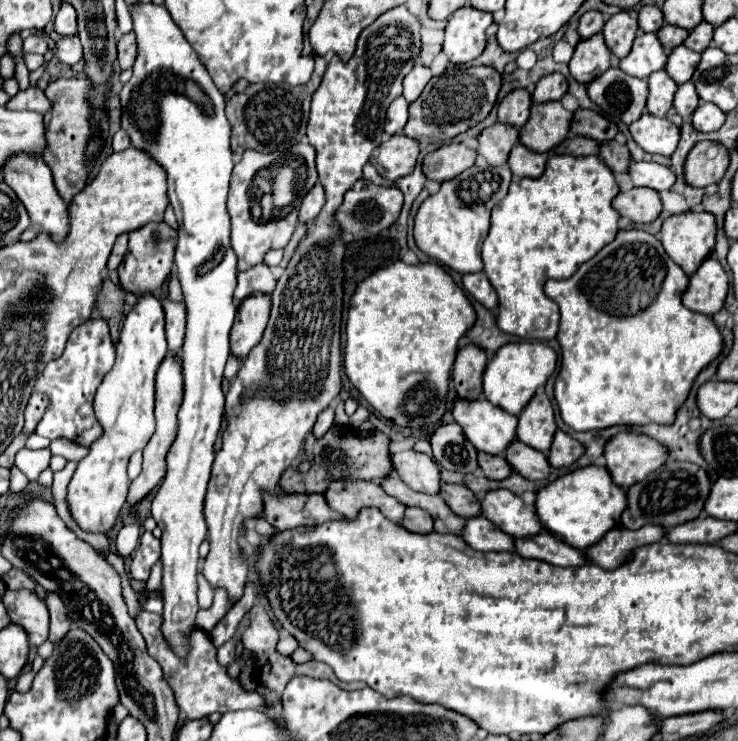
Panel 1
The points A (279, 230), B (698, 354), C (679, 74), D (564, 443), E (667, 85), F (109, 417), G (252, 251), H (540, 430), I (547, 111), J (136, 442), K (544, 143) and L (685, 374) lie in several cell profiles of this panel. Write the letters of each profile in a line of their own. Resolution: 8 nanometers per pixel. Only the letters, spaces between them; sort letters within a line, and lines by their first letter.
A G
B L
C
D
E
F J
H
I K

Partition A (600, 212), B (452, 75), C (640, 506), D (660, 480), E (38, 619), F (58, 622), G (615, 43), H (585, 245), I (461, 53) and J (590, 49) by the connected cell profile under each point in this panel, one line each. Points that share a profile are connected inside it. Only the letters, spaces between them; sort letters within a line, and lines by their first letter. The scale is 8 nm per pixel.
A H
B
C D
E
F
G
I
J

